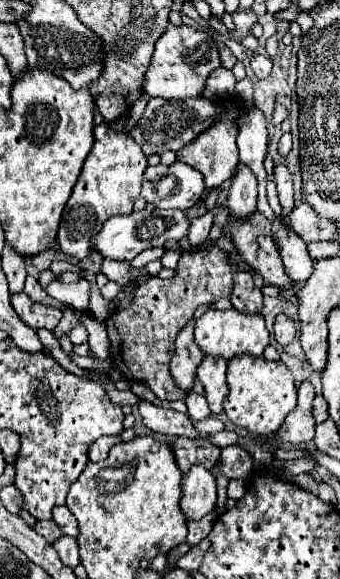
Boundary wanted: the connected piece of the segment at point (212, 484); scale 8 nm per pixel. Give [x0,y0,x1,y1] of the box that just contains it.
[180,466,216,520]

